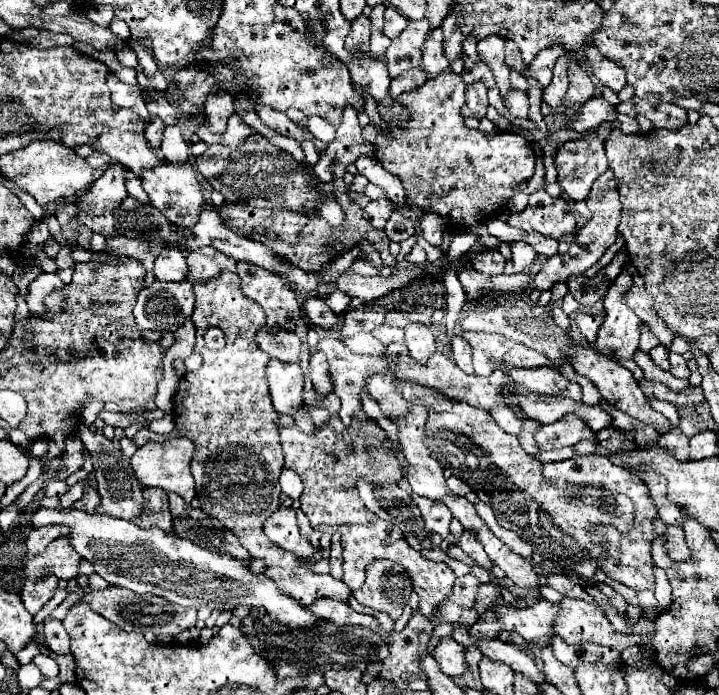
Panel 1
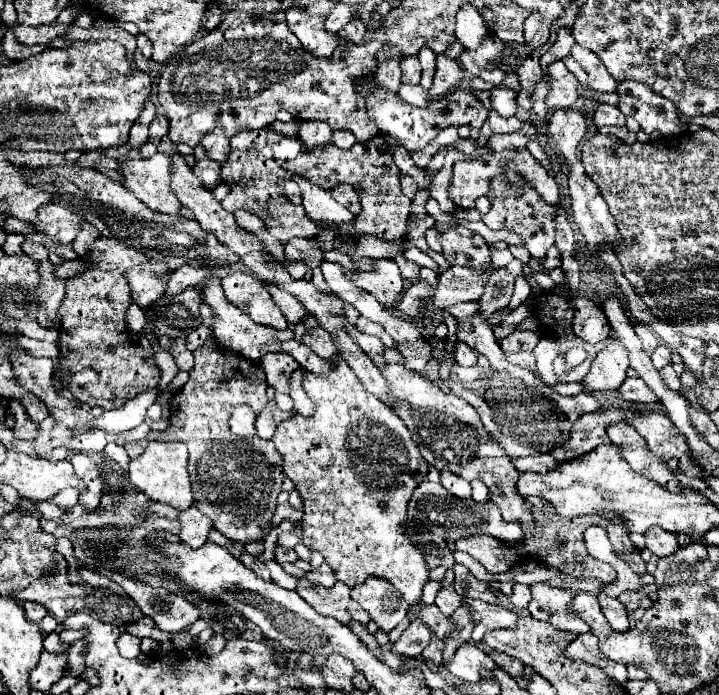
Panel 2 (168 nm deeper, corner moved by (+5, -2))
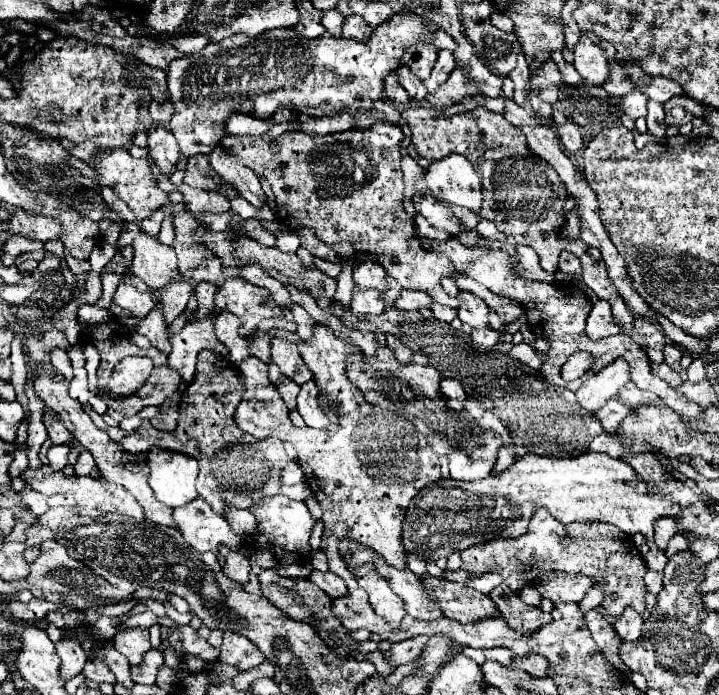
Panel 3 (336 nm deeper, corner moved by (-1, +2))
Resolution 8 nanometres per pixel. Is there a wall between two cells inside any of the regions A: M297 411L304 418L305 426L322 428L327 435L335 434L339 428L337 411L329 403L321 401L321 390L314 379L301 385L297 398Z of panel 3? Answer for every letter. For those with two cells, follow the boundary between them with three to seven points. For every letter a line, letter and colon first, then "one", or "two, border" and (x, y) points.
A: one

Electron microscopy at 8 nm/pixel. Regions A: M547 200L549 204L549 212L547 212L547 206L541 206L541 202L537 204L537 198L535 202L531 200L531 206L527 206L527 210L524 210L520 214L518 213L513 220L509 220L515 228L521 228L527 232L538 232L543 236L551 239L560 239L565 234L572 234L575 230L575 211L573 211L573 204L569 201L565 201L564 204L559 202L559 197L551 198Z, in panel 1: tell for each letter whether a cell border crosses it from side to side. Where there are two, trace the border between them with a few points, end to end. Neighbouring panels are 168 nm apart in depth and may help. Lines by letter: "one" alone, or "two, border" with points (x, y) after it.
A: one

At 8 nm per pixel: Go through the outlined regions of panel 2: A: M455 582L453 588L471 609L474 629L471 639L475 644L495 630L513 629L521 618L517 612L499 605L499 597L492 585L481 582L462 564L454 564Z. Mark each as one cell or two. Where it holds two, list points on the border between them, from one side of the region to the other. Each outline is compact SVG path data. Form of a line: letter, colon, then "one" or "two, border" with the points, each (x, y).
A: two, border (464, 600), (466, 598), (476, 598), (498, 605)

